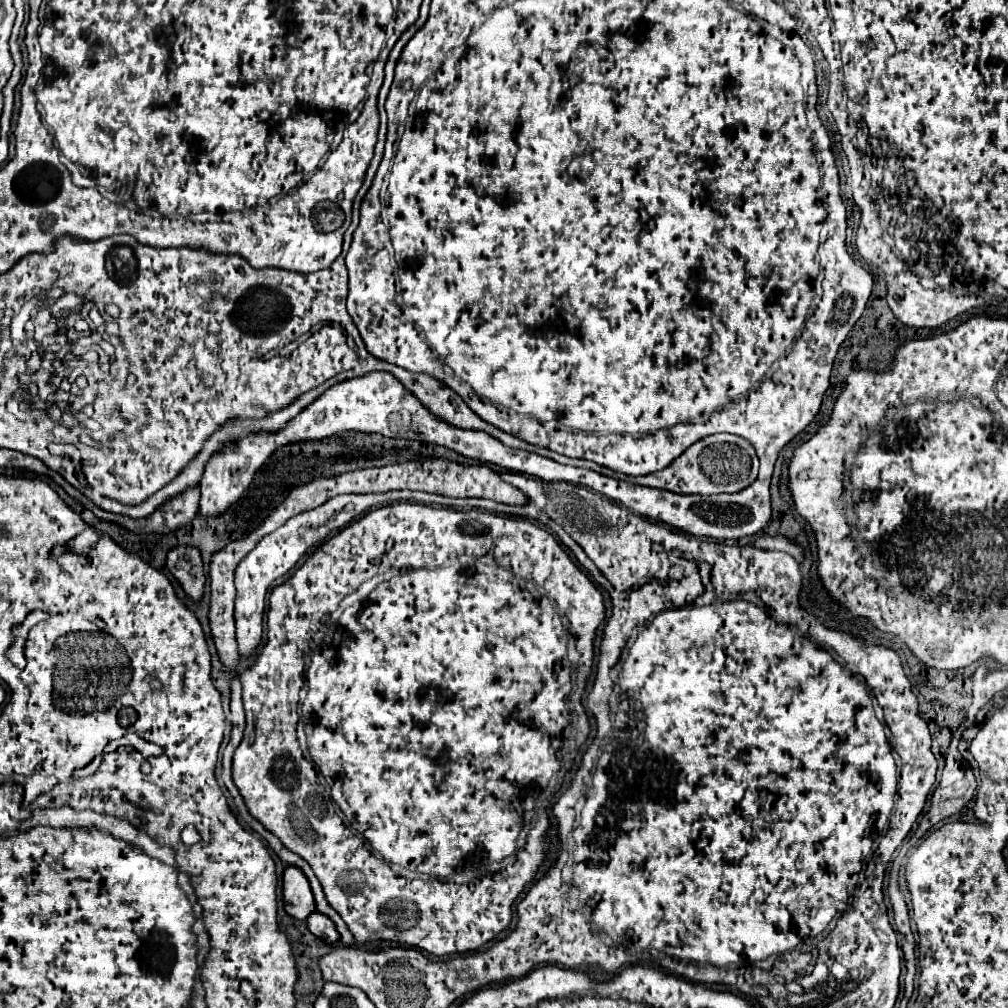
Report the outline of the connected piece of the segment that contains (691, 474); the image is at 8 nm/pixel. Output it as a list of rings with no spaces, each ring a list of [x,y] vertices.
[[[710,435],[702,441],[696,441],[680,457],[672,461],[666,469],[654,473],[654,487],[676,491],[676,493],[698,493],[698,495],[716,495],[716,493],[736,493],[750,485],[758,475],[758,457],[752,445],[738,435]]]

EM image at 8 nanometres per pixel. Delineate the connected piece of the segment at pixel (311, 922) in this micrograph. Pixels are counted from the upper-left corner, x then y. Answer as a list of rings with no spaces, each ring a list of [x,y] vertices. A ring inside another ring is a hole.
[[[314,911],[314,915],[310,913],[310,917],[306,919],[306,923],[308,923],[308,929],[310,929],[316,937],[324,939],[326,943],[334,943],[334,941],[340,939],[334,923],[332,923],[330,917],[326,917],[324,913],[318,913],[318,911]]]

